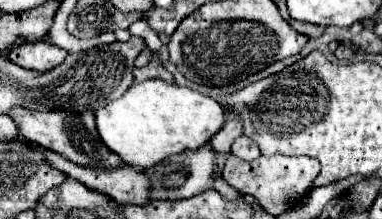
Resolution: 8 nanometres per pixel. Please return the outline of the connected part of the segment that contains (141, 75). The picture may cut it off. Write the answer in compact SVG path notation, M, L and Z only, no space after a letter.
M149 62L143 68L135 68L133 76L135 76L135 82L133 84L139 84L139 82L149 80L149 78L161 78L165 82L171 82L173 80L173 76L163 68L163 64L157 64L157 62Z

